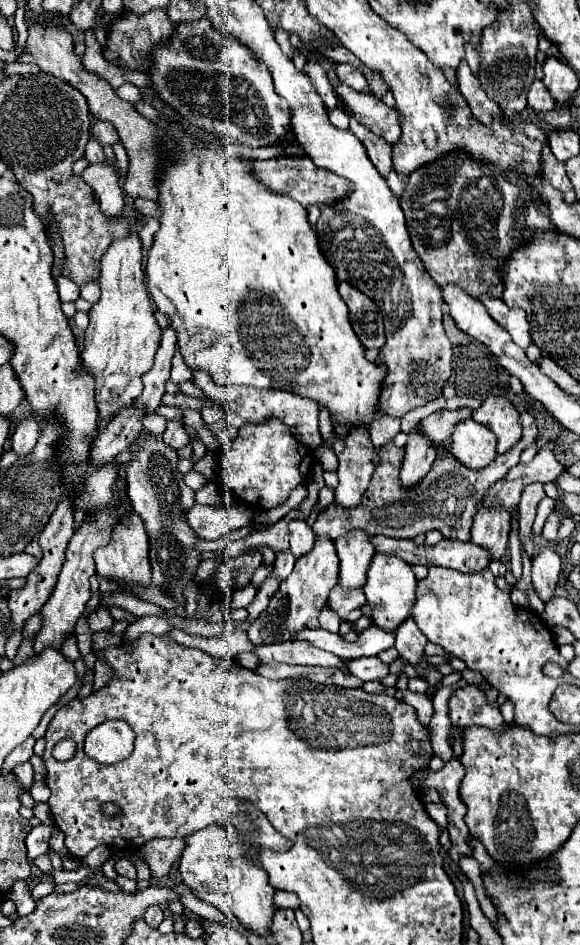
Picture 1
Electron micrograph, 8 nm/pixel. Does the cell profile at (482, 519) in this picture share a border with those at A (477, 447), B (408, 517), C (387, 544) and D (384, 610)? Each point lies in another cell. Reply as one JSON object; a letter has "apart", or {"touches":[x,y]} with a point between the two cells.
{"A":"apart","B":{"touches":[472,521]},"C":{"touches":[482,546]},"D":"apart"}

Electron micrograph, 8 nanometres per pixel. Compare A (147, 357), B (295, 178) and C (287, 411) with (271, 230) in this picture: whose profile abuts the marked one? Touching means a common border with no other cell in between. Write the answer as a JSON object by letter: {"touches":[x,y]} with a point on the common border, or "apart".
{"A":{"touches":[148,290]},"B":{"touches":[274,190]},"C":{"touches":[257,387]}}

